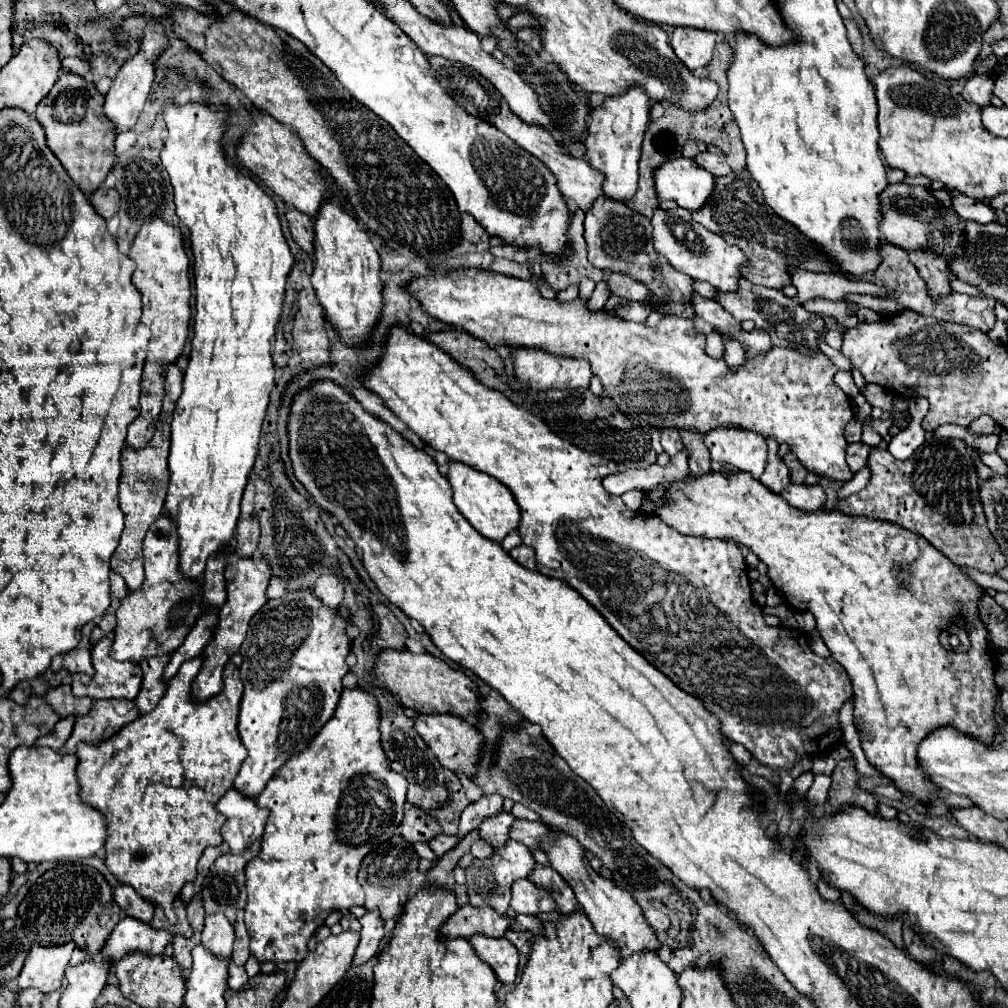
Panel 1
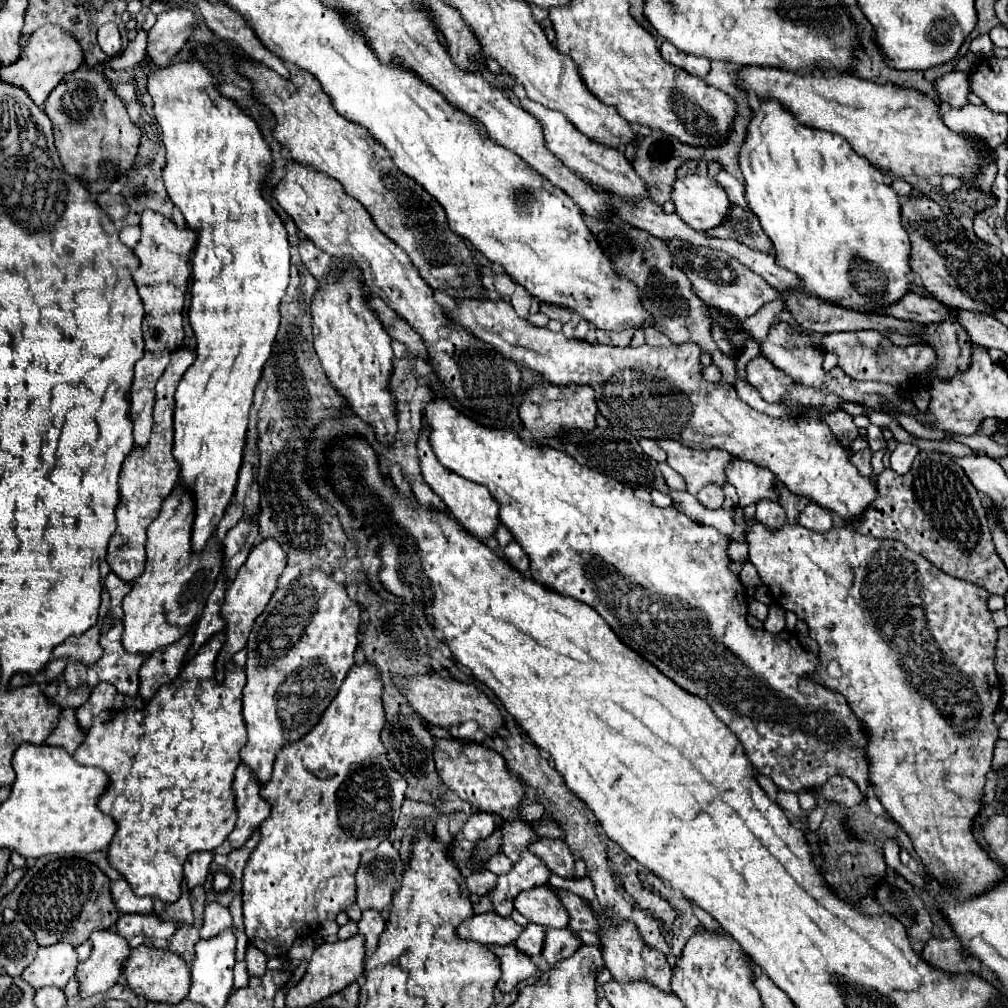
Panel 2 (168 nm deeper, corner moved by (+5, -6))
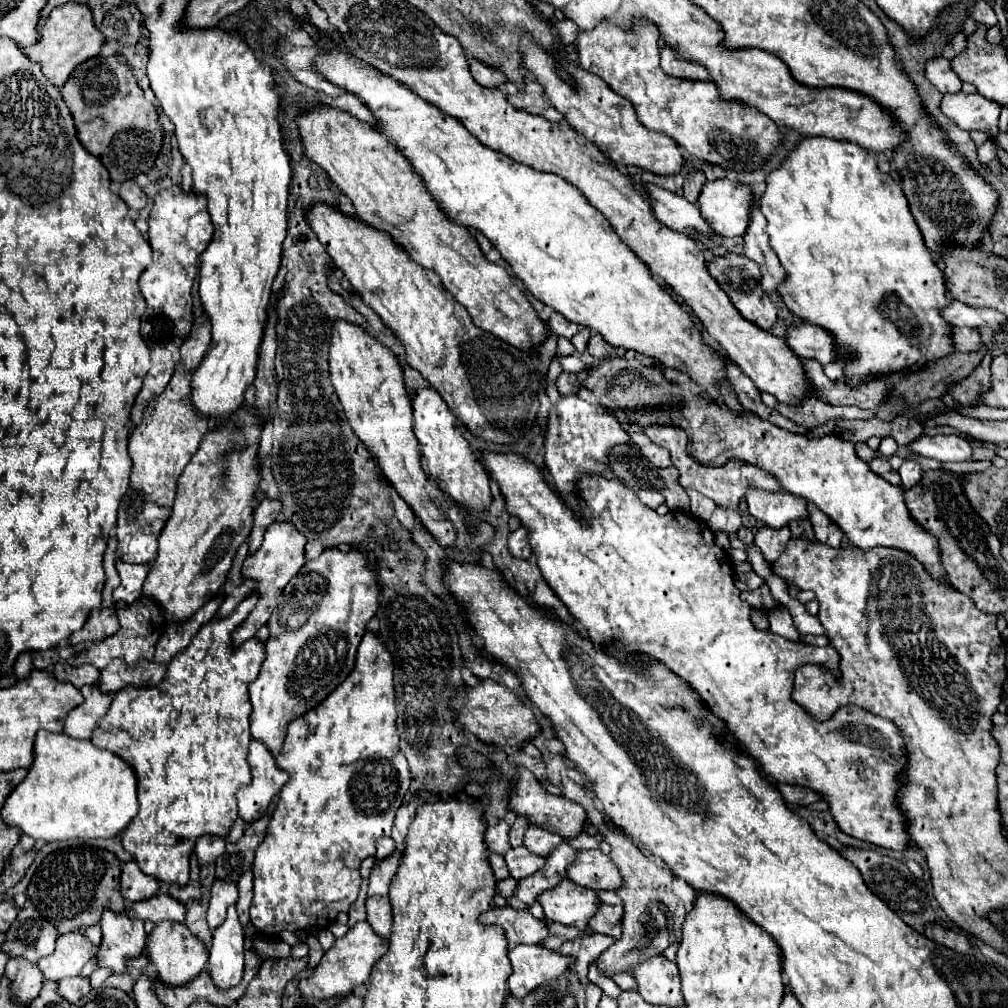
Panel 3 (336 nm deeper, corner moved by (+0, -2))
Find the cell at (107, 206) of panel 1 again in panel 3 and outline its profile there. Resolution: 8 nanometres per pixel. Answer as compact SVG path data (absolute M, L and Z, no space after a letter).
M136 180L124 182L118 194L128 204L128 208L132 208L132 210L142 210L146 206L146 200L148 200L146 194L144 194L144 190L138 186Z

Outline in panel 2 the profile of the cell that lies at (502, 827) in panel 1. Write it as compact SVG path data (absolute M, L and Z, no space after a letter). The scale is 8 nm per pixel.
M515 822L515 824L505 824L503 826L503 836L501 836L501 846L499 852L503 852L505 856L509 856L513 862L519 860L521 850L527 848L529 842L533 842L537 838L537 834L533 832L533 828L525 822Z

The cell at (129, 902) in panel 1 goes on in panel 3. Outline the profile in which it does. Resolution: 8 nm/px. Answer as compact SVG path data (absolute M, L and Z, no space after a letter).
M130 860L122 866L120 890L128 902L138 902L152 898L160 890L160 882L152 880L152 876L144 876L144 872L140 872L140 866Z

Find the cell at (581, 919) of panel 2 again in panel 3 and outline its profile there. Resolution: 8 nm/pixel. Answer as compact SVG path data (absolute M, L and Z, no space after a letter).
M600 904L600 910L596 912L596 916L590 920L590 930L592 932L600 932L612 938L620 938L620 918L624 916L624 908L622 906L608 906L608 904Z

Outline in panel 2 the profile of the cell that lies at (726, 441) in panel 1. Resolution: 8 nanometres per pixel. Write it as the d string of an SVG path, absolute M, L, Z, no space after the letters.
M731 458L731 464L727 464L727 480L737 488L741 508L763 498L779 498L775 476L771 476L765 468L759 468L759 464L751 464L751 460Z

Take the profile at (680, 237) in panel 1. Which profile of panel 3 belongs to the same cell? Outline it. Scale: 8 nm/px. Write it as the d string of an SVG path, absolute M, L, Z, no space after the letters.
M726 256L726 258L714 258L712 262L708 262L708 272L718 280L718 284L722 286L722 290L728 294L728 298L732 300L732 304L736 306L736 310L750 322L754 322L756 326L760 326L762 330L770 330L776 322L776 306L770 300L770 296L760 288L760 270L756 268L756 262L748 260L746 256Z

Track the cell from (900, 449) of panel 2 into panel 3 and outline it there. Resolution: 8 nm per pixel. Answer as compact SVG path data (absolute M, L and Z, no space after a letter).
M904 460L904 464L900 466L900 476L902 476L902 488L914 488L916 484L920 484L922 480L922 470L920 464L914 460Z

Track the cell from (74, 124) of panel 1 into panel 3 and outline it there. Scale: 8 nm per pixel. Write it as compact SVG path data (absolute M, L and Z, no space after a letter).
M118 56L86 60L72 72L60 92L74 114L80 142L90 154L102 160L114 182L126 182L154 166L164 140L158 106L144 98L144 90Z

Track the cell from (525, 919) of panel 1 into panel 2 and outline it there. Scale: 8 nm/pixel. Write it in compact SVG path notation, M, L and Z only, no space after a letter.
M547 928L547 938L545 938L541 953L551 966L555 966L559 960L571 956L579 946L581 946L581 940L571 930Z

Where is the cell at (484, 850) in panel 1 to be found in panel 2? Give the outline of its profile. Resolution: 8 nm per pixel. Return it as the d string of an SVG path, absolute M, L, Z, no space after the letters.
M493 854L493 856L485 862L485 868L491 870L491 872L495 872L495 874L509 872L511 866L513 866L513 862L511 862L507 856L503 856L503 854Z

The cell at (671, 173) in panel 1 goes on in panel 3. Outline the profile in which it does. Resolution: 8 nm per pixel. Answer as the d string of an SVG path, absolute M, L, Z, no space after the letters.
M730 178L706 182L698 198L698 208L708 220L712 230L720 236L744 236L752 212L752 204L758 196L748 184L740 184Z

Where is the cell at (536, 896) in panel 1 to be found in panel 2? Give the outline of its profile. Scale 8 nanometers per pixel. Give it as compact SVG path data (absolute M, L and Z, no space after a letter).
M547 886L519 892L519 896L515 898L515 910L521 912L533 924L549 928L567 928L569 916L557 894Z

